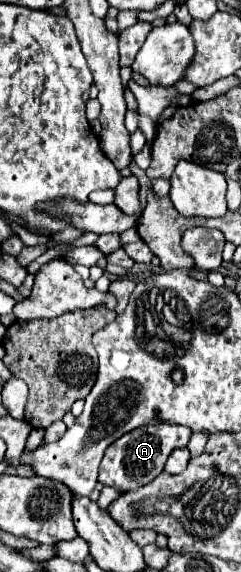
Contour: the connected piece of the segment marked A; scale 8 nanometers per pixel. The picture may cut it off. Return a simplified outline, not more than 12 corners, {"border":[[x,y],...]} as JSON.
{"border":[[151,424],[105,450],[99,482],[137,490],[185,448],[191,430]]}

